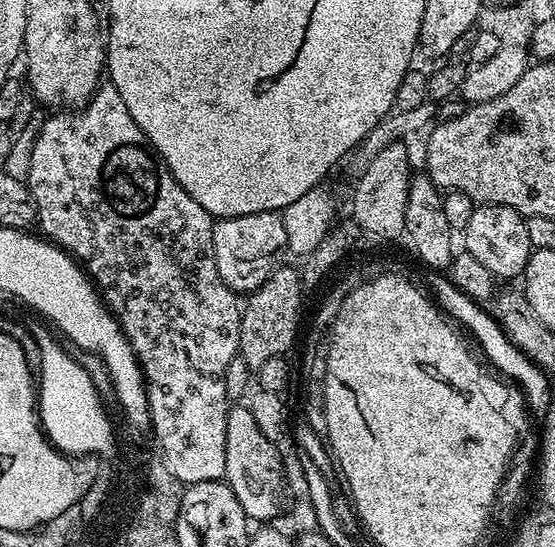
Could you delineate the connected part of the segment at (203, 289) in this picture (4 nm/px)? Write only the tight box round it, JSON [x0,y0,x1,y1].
[24,82,242,486]

